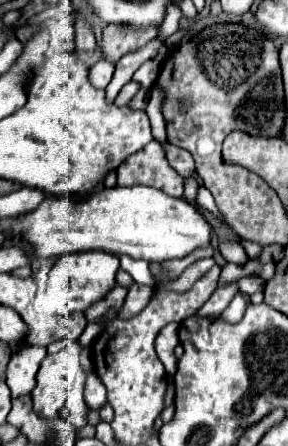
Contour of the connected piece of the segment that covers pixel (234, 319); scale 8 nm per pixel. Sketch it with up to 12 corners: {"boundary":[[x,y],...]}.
{"boundary":[[238,292],[220,318],[229,323],[242,319],[247,302]]}

